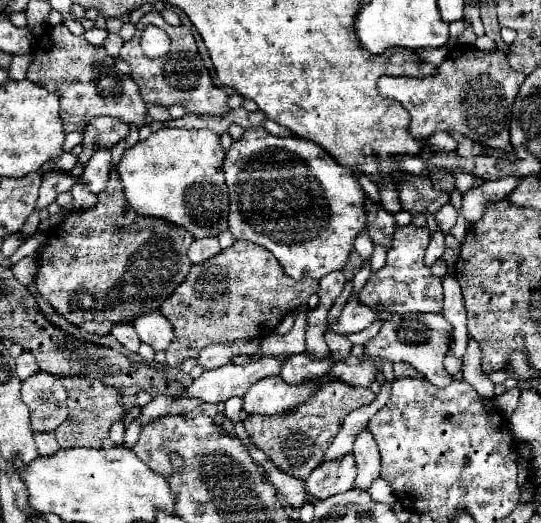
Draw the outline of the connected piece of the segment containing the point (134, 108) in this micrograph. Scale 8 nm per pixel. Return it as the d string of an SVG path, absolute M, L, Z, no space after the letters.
M56 27L36 39L32 55L34 61L26 79L60 95L60 117L64 123L86 125L98 115L112 115L124 119L128 125L146 125L146 105L136 83L118 71L116 61L106 55L104 47L90 45L84 37L72 35L66 27Z

